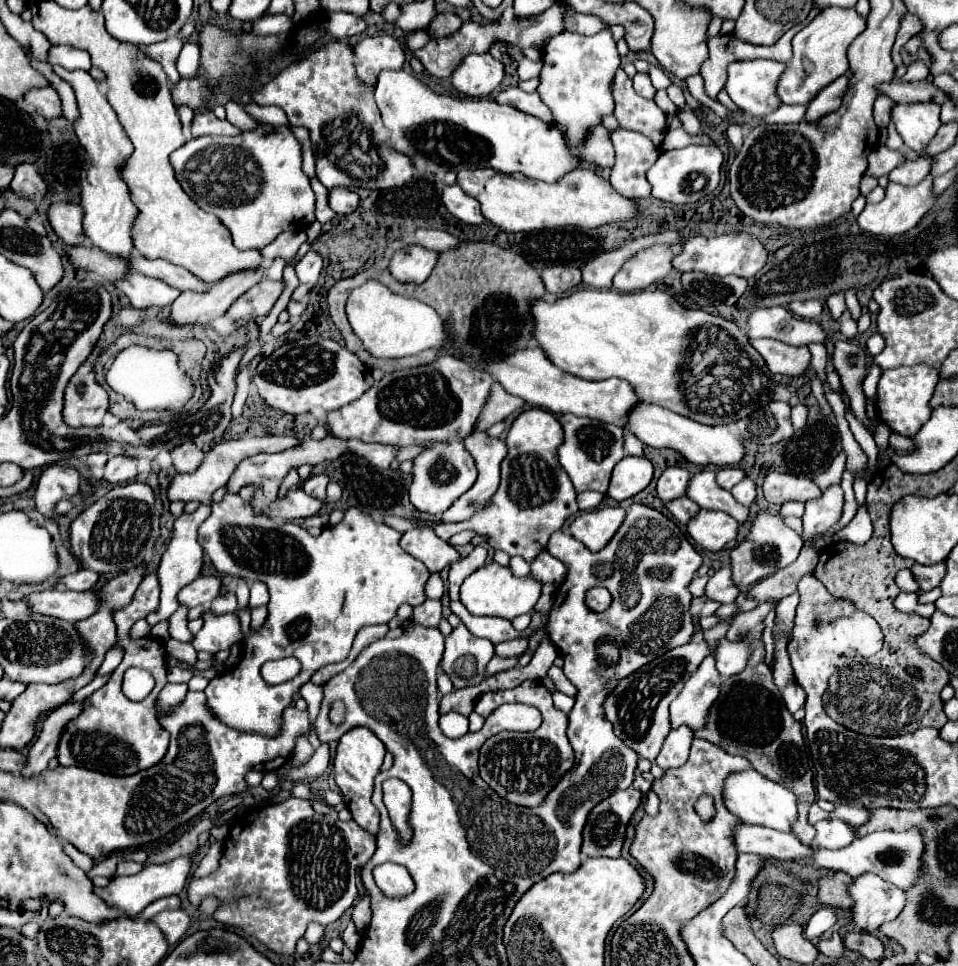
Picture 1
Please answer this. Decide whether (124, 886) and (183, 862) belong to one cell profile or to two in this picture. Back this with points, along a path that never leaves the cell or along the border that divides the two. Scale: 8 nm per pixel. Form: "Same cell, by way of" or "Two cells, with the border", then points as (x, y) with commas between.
Same cell, by way of (155, 879)

